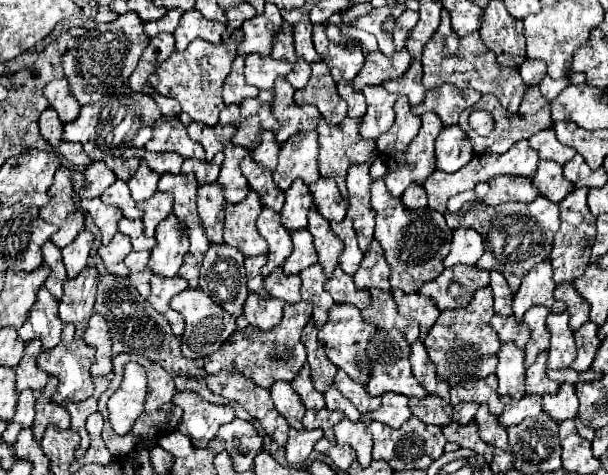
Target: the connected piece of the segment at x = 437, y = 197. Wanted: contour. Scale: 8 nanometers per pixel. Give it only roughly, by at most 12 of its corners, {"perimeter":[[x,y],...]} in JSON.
{"perimeter":[[526,139],[502,155],[474,155],[460,171],[434,171],[428,207],[494,175],[532,177],[538,153]]}

